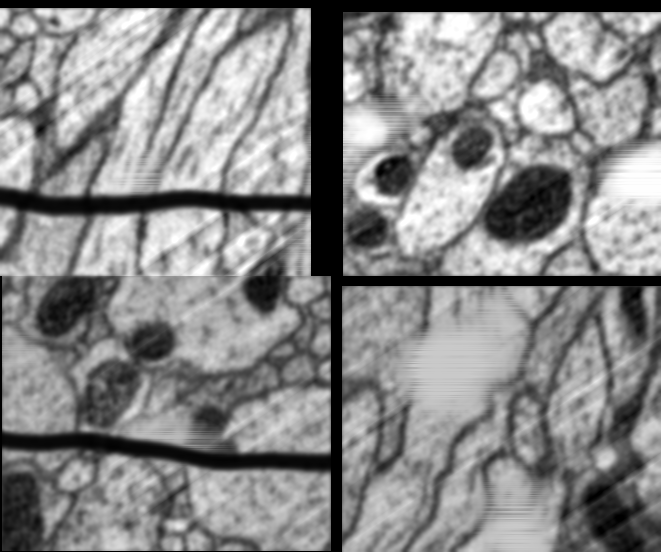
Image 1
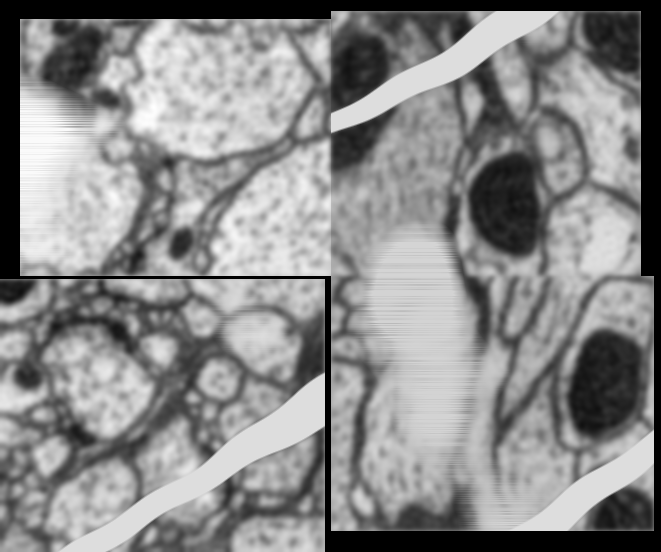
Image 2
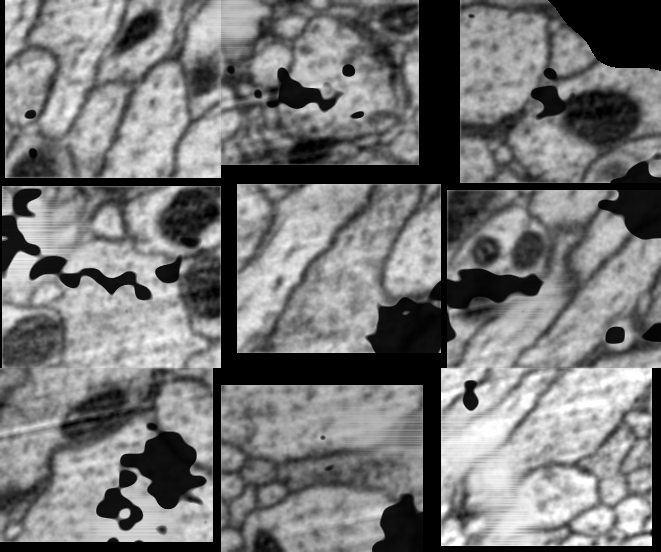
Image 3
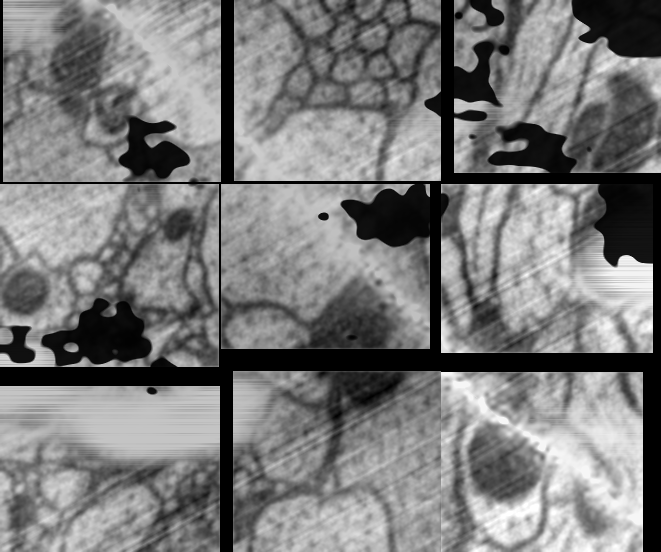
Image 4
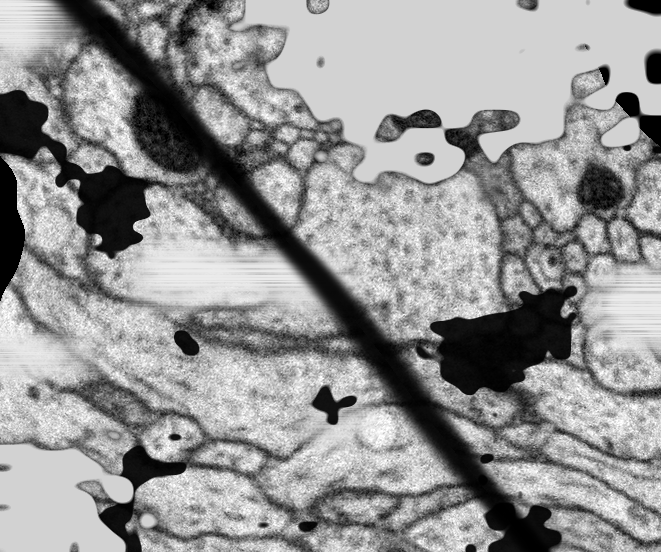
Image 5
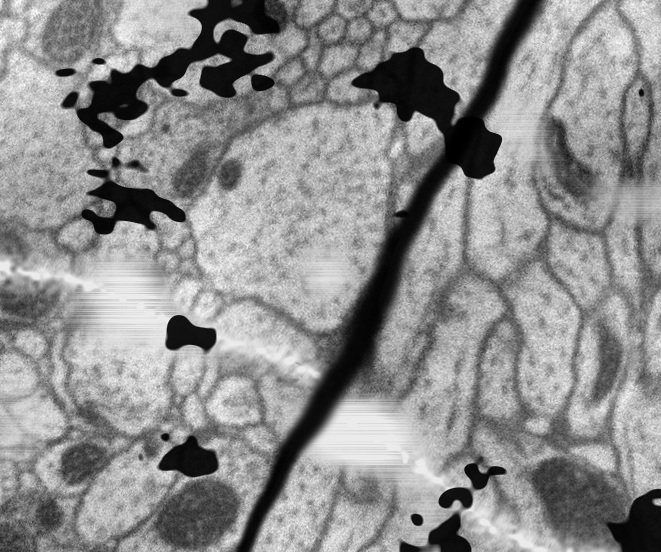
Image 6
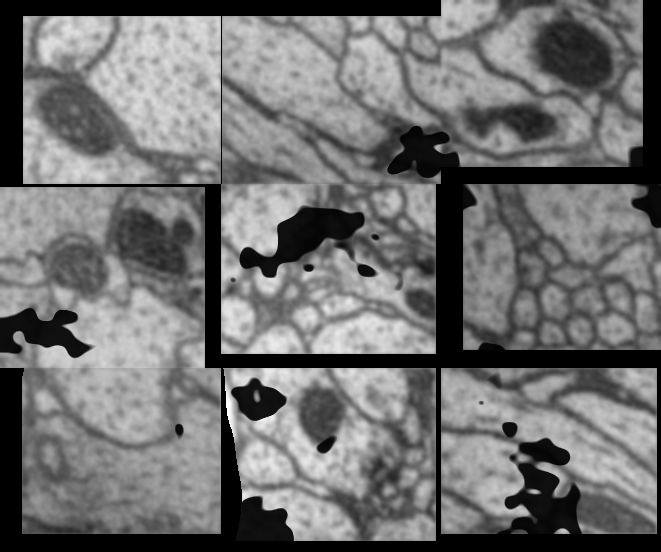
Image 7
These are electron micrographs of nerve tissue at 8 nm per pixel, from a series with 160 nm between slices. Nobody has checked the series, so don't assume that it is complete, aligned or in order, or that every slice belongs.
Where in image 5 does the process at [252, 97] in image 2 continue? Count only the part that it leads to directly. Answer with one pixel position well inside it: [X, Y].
[591, 121]

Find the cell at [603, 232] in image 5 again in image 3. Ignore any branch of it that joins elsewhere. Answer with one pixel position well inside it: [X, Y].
[228, 540]

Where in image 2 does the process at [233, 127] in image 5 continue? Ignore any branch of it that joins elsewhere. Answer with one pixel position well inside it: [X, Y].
[162, 349]

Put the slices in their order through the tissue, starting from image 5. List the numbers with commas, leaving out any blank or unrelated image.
5, 1, 6, 3, 7, 4, 2

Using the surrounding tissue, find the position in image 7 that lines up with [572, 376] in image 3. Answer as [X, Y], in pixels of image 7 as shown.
[261, 82]

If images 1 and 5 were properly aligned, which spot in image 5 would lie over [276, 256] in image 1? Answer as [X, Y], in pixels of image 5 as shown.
[386, 551]

